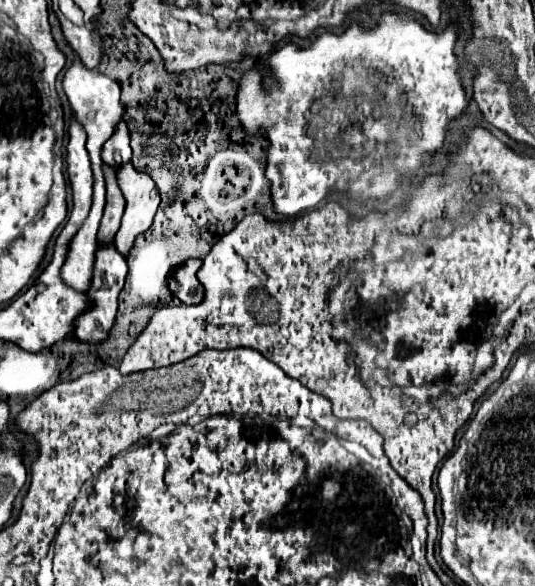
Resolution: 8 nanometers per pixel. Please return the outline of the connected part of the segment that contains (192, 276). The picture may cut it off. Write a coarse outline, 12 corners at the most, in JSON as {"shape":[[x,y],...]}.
{"shape":[[201,259],[185,261],[169,289],[185,305],[199,305],[205,289],[197,279]]}

